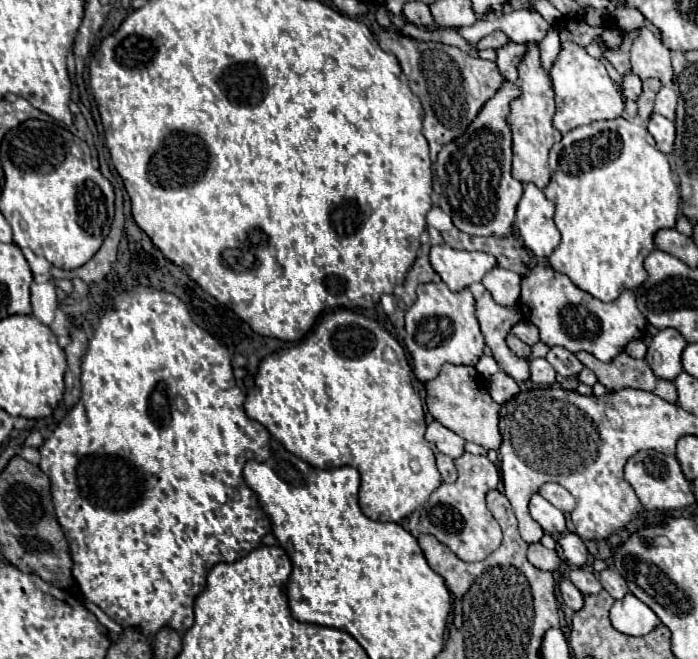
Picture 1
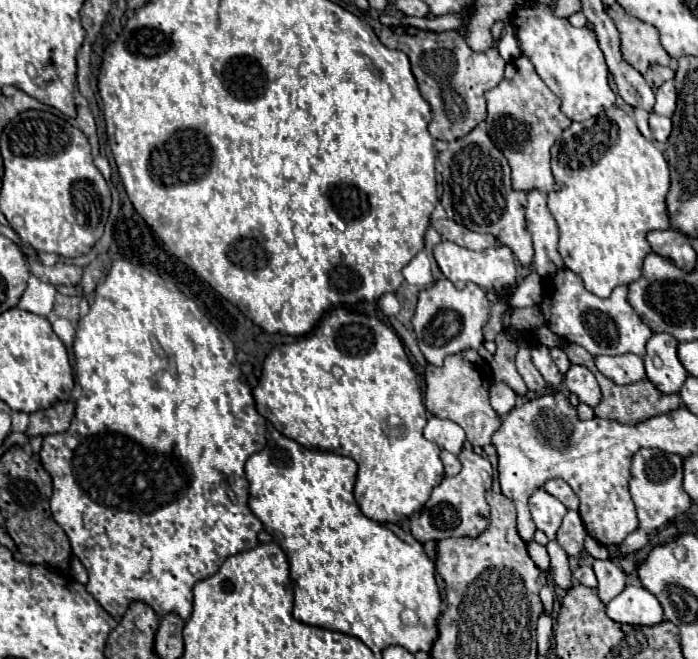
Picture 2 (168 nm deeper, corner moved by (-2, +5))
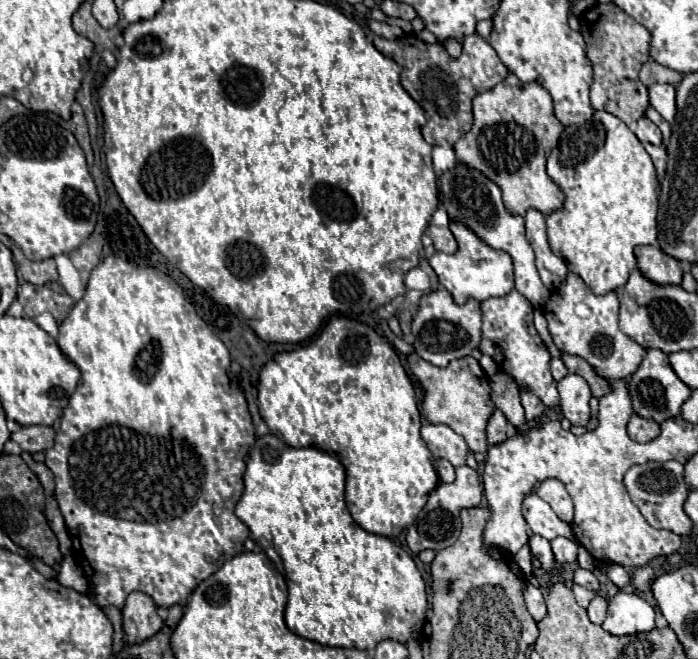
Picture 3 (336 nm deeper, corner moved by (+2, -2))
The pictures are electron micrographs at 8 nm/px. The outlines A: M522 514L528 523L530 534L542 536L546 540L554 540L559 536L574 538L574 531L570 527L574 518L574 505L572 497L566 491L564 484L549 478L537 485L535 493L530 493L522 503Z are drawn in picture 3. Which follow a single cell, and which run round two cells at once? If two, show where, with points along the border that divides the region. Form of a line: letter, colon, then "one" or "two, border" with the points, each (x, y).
A: two, border (534, 493), (541, 497), (561, 519), (569, 523)

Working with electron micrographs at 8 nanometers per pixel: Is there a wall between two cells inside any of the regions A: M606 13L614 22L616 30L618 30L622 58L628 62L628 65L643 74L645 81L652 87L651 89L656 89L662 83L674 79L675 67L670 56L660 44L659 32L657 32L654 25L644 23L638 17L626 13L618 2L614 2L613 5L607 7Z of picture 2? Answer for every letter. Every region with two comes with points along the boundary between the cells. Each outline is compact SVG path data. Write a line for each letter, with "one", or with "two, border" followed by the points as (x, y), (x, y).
A: two, border (672, 65), (653, 63), (642, 73)

